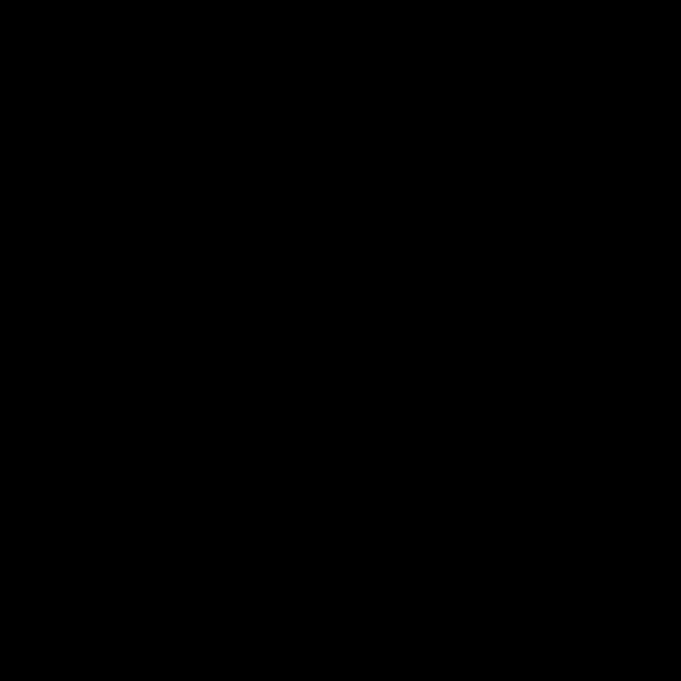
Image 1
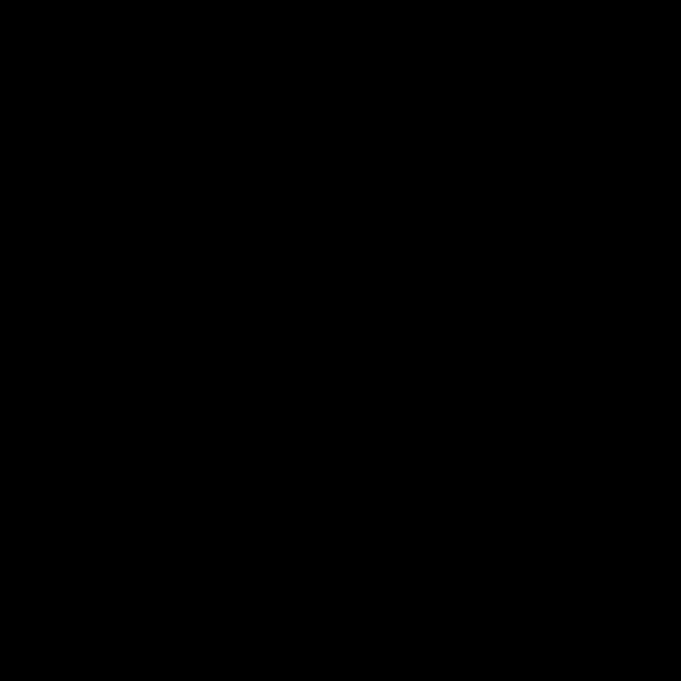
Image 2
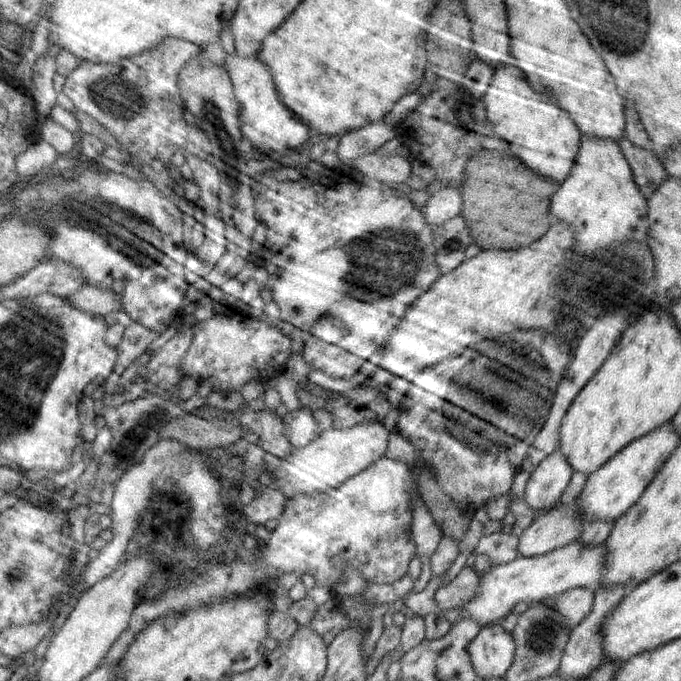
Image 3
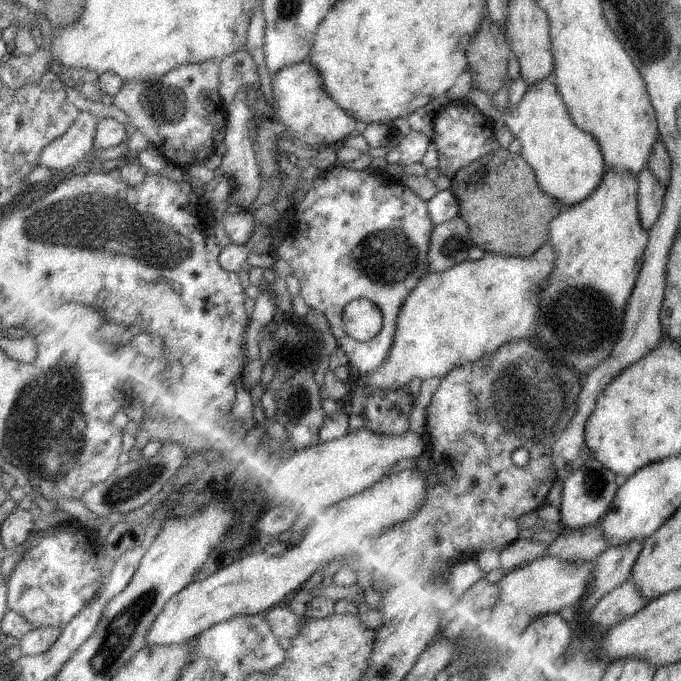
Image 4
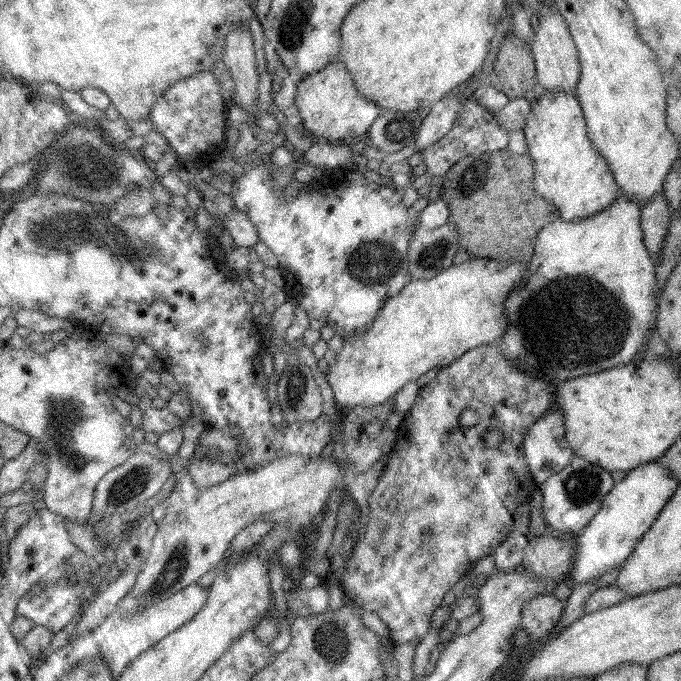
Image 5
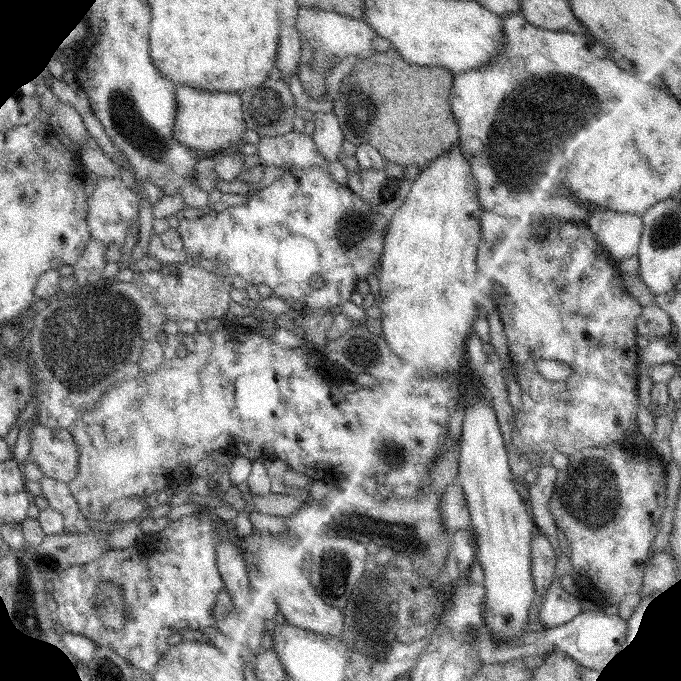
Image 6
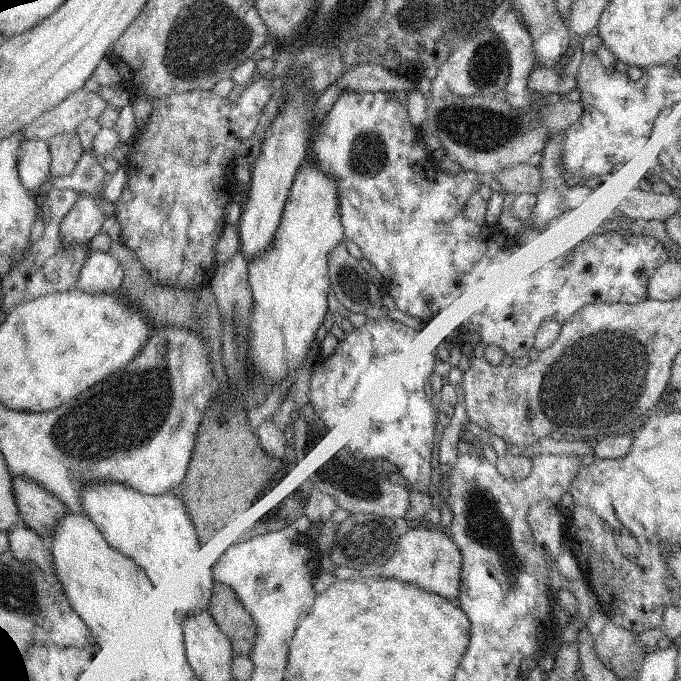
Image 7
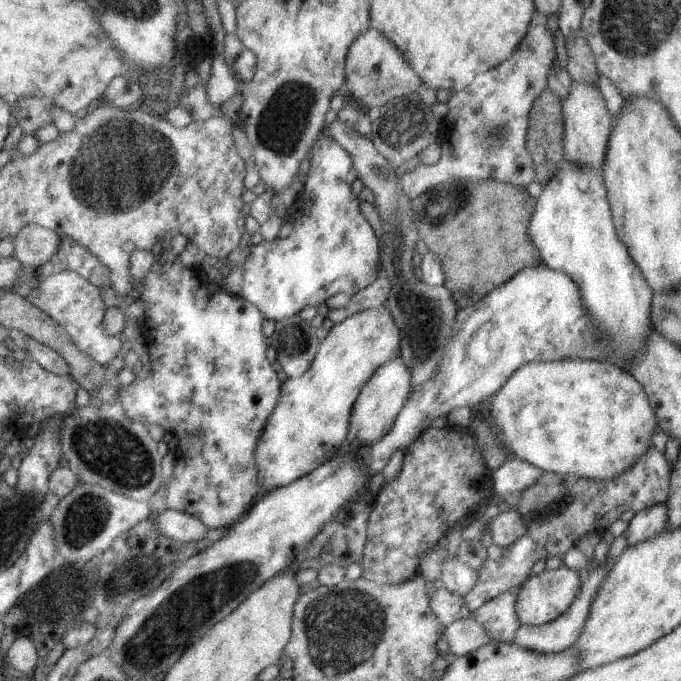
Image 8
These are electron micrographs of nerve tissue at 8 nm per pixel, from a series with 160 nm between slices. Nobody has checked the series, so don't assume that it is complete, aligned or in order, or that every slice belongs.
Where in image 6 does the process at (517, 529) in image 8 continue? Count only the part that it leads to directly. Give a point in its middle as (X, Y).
(666, 239)

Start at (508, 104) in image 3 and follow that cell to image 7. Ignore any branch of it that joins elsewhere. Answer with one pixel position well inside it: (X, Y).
(155, 531)

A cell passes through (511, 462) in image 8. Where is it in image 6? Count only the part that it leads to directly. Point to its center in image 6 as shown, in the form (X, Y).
(619, 234)

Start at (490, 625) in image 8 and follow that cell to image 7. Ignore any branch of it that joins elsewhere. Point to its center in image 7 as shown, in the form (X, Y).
(66, 148)

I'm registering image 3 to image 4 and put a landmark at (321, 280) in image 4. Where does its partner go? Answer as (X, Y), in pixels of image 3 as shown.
(287, 292)

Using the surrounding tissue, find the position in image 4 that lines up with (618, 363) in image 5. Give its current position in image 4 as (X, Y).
(621, 364)

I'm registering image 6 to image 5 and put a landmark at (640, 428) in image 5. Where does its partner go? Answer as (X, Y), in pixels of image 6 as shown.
(666, 134)

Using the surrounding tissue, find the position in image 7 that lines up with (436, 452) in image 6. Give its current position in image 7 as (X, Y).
(335, 133)

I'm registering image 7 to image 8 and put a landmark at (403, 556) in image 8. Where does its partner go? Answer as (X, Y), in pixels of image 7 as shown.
(177, 132)

